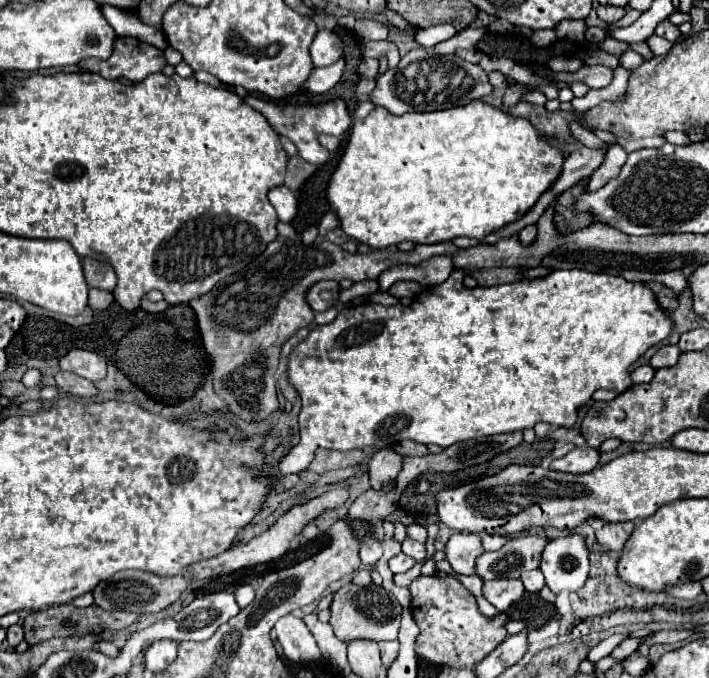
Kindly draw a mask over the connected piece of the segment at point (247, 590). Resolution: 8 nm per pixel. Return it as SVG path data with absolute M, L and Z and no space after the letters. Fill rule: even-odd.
M242 585L234 595L236 595L238 605L240 605L240 607L246 607L246 605L255 598L255 591L250 585Z

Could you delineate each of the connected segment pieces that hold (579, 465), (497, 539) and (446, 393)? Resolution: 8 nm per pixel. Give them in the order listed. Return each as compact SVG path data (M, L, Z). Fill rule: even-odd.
M576 447L568 455L554 459L550 463L550 469L556 471L566 471L566 473L588 473L598 467L600 461L600 451L592 447Z
M485 534L482 536L482 545L485 551L497 551L507 541L507 538L502 535L489 535Z
M456 269L442 285L426 289L408 307L402 303L396 303L390 307L376 305L376 303L362 303L362 305L342 309L332 323L312 327L308 337L292 347L286 369L288 369L288 383L298 391L298 395L302 399L300 443L294 449L290 449L290 453L286 457L282 457L282 461L278 463L280 475L298 473L298 471L306 469L310 465L310 461L314 459L316 447L338 449L338 451L362 449L366 445L390 447L394 443L394 439L396 441L410 439L410 441L424 443L424 445L434 443L440 447L450 447L452 443L468 441L474 437L522 431L522 429L534 427L538 421L546 421L556 427L574 427L578 409L590 401L594 391L598 391L598 389L610 389L616 393L626 391L630 387L630 369L628 367L640 355L644 355L644 351L650 345L660 343L672 331L672 319L662 313L652 291L640 283L630 283L618 275L590 273L590 271L578 271L578 269L560 269L560 271L552 271L546 277L538 277L538 279L524 279L524 281L496 285L496 287L468 289L460 281L460 278L463 278L462 274L464 274L462 269Z

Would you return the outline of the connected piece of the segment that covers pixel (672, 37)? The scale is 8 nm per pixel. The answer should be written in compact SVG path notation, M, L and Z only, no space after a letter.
M664 19L662 23L658 23L654 33L660 35L660 37L664 37L664 39L668 39L668 41L672 41L672 43L680 37L680 29L676 25L672 25L668 19Z

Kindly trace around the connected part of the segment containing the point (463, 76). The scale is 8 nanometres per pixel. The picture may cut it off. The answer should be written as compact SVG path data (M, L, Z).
M416 47L408 51L400 63L378 77L376 89L370 93L370 101L388 109L392 115L404 115L410 111L438 111L468 105L494 91L488 73L480 65L462 61L456 55L438 55L434 49Z

